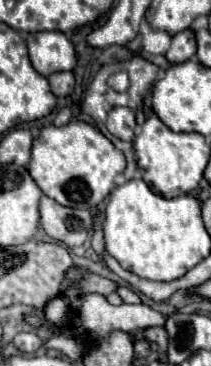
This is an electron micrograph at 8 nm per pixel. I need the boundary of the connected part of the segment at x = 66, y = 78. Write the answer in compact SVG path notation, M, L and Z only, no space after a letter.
M55 72L55 74L47 76L47 80L49 80L49 84L51 84L53 94L59 96L59 98L71 94L73 84L75 84L75 80L73 80L73 72Z

